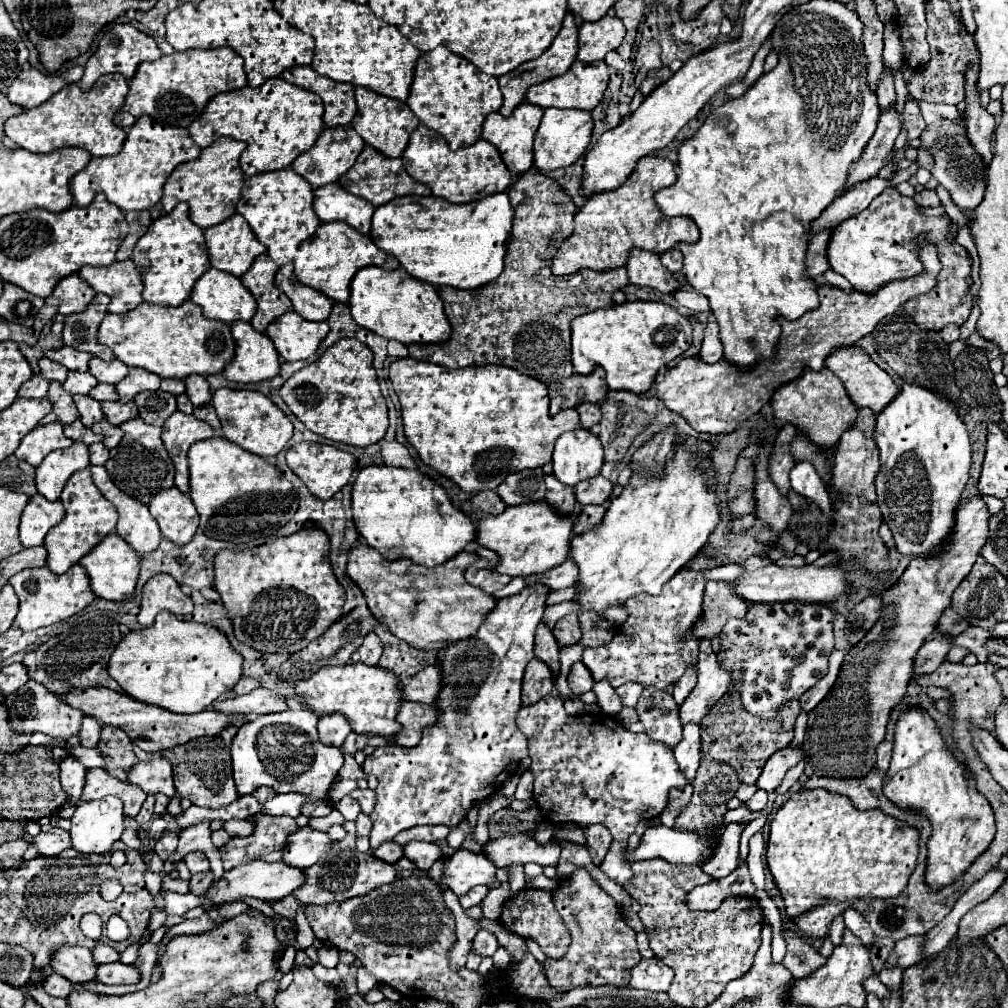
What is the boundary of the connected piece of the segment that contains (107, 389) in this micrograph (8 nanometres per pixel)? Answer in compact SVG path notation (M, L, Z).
M96 384L92 390L90 390L90 396L98 402L106 402L106 400L118 400L118 392L112 384Z

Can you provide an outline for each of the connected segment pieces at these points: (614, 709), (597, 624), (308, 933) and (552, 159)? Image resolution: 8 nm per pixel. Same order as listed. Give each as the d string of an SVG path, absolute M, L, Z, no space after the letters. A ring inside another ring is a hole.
M604 678L604 680L594 682L592 692L596 694L596 704L598 704L598 706L600 706L600 708L602 708L606 714L616 716L616 714L620 712L620 708L622 708L620 698L616 696L614 688L610 686L610 682L606 682L606 678Z
M592 610L580 612L578 622L582 628L582 638L578 640L578 644L582 644L582 646L606 644L610 640L610 636L614 636L614 630L616 630L606 618L598 618Z
M302 905L296 914L296 925L298 926L298 934L296 937L296 941L301 947L301 949L306 949L313 945L315 940L315 935L310 928L310 925L306 919L306 916L304 914L304 910L306 908L306 905Z
M546 108L538 132L534 136L534 166L538 170L556 170L574 164L588 148L592 138L592 116L586 110Z

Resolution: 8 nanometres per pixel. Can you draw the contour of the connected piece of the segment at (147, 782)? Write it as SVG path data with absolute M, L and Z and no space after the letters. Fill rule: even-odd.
M154 752L148 762L136 760L128 774L128 780L140 786L146 794L162 792L168 798L176 794L176 788L172 782L172 764L160 752Z

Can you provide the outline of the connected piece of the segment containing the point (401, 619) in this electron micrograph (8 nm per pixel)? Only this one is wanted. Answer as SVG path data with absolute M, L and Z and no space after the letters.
M358 546L348 556L348 570L346 572L362 588L370 612L380 622L384 622L396 638L408 642L410 646L414 646L418 650L436 650L438 652L438 650L448 648L450 644L456 644L468 636L474 636L478 632L480 624L486 620L486 616L496 606L494 596L488 596L484 590L468 584L464 578L466 568L478 560L480 560L478 554L462 552L462 554L458 554L458 558L452 558L446 564L434 566L434 570L426 570L424 566L414 566L412 562L406 562L406 560L386 562L374 548Z

